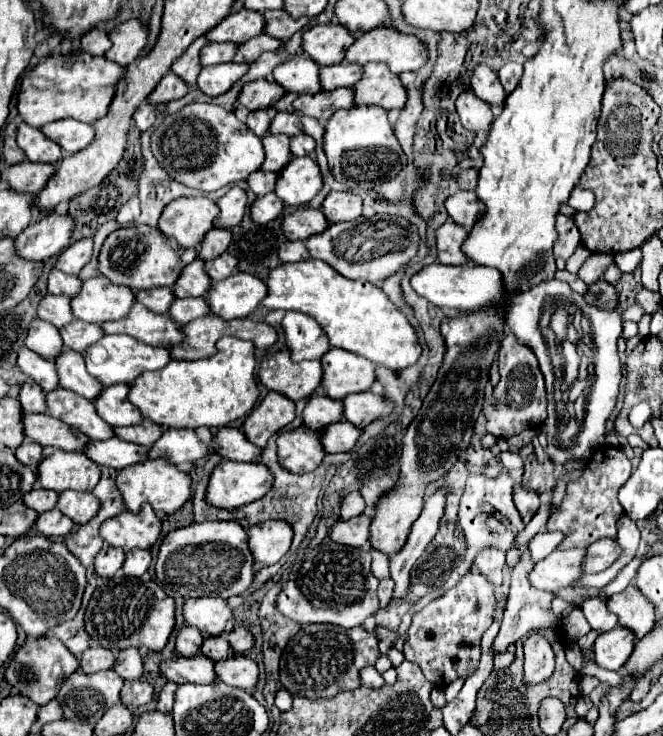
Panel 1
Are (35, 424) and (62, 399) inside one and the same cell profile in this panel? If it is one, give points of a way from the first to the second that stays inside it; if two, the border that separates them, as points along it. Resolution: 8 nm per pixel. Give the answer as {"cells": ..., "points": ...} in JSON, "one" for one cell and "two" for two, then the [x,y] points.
{"cells":"two","points":[[47,413],[50,417],[59,419],[65,422],[65,424],[80,430],[90,439]]}

